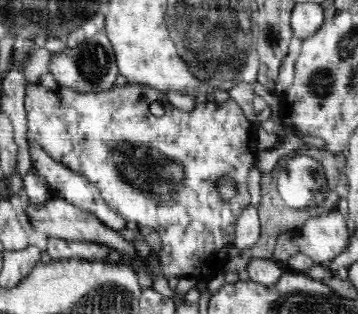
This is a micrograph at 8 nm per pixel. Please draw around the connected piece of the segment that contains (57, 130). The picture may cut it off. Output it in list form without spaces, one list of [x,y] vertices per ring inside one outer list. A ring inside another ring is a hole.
[[[26,84],[25,105],[28,121],[29,140],[35,140],[43,150],[60,164],[67,166],[70,170],[85,176],[91,183],[93,183],[105,199],[105,202],[117,213],[120,214],[126,221],[135,221],[138,227],[151,227],[159,233],[161,237],[161,250],[158,252],[160,266],[164,276],[169,278],[196,278],[199,281],[205,281],[219,272],[224,272],[224,263],[229,257],[229,250],[235,247],[235,231],[237,218],[242,210],[245,210],[250,204],[250,195],[247,191],[248,177],[251,168],[256,167],[257,157],[257,130],[256,123],[250,122],[243,110],[239,107],[237,102],[232,99],[227,102],[217,103],[210,99],[206,102],[197,104],[189,114],[183,110],[173,107],[167,96],[149,85],[127,84],[120,87],[113,86],[109,91],[97,93],[79,93],[70,88],[59,87],[57,91],[50,91],[45,86],[35,86],[34,84]],[[145,95],[147,100],[142,100],[141,96]],[[159,102],[165,108],[163,116],[154,116],[149,112],[151,104]],[[224,178],[231,179],[234,186],[236,186],[236,193],[234,198],[230,201],[221,201],[221,195],[217,191],[217,184]]]

